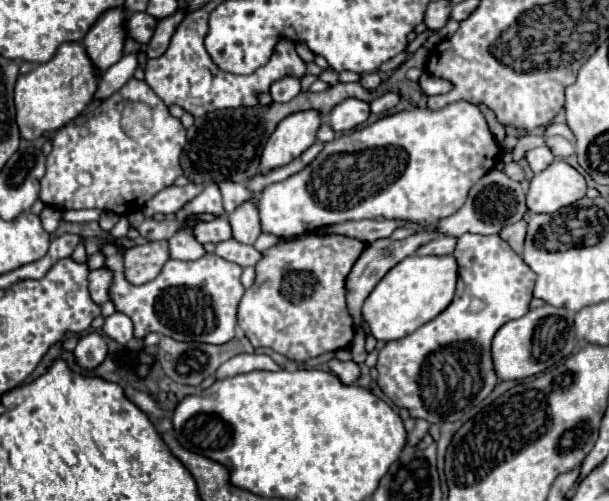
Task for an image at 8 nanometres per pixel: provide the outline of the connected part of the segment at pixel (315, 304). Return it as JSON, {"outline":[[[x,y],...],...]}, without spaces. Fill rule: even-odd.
{"outline":[[[324,235],[324,237],[306,237],[302,241],[292,241],[292,243],[280,243],[280,245],[270,247],[268,251],[264,251],[262,261],[256,265],[256,281],[254,281],[254,285],[250,289],[246,289],[246,293],[242,295],[240,305],[238,305],[238,325],[244,331],[244,335],[250,339],[250,343],[254,347],[270,347],[276,353],[280,353],[280,355],[284,355],[284,357],[288,357],[292,361],[308,361],[308,359],[318,357],[318,355],[322,355],[326,351],[348,347],[352,343],[352,339],[354,339],[354,321],[346,311],[346,287],[344,287],[344,283],[346,283],[346,277],[348,277],[354,261],[360,257],[364,247],[366,247],[366,243],[362,243],[358,239],[350,239],[350,237],[342,237],[342,235]]]}

